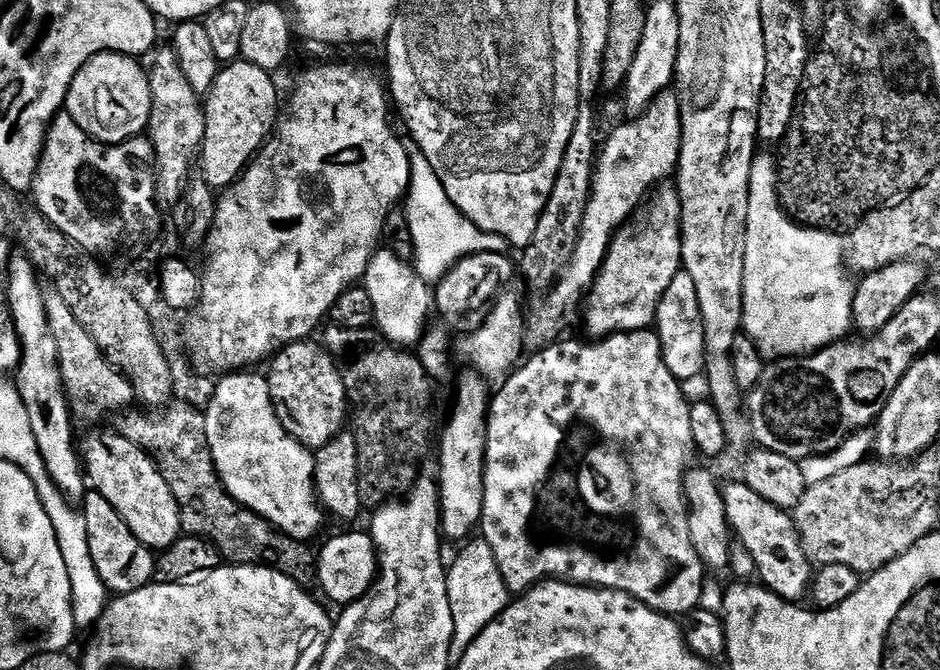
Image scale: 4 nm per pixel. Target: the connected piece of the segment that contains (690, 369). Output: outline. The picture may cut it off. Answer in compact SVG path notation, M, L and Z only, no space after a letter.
M680 272L668 284L668 289L660 296L660 305L656 308L656 332L660 335L658 351L664 358L667 375L671 379L687 382L704 368L704 328L700 313L698 294L695 293L693 274Z

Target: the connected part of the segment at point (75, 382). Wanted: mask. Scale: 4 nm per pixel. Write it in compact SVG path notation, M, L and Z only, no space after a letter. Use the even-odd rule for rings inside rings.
M43 291L43 302L47 310L49 337L57 351L61 387L73 421L94 424L108 412L116 414L133 405L137 397L129 379L107 362L97 342L76 322L63 291L51 291Z

